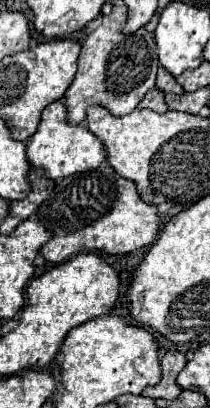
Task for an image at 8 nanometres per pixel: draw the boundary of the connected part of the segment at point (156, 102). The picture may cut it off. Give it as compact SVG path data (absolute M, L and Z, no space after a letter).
M157 89L149 91L149 93L141 99L139 109L151 109L151 111L155 111L155 113L165 113L167 107L165 107L165 97L163 97L163 93L157 91Z

